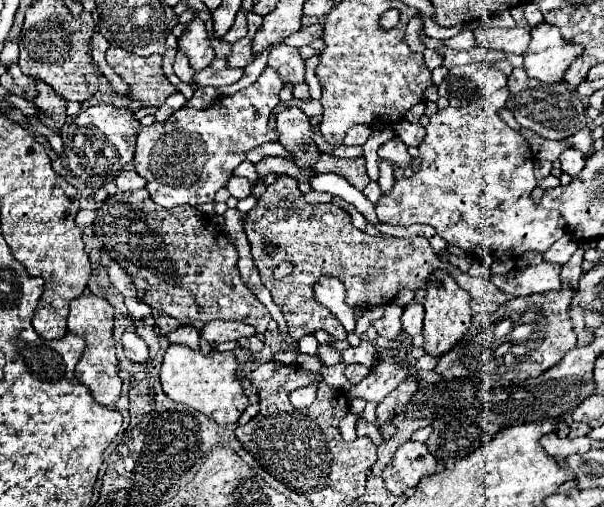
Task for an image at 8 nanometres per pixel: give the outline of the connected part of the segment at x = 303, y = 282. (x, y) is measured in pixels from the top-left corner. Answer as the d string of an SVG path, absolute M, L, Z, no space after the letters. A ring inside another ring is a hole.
M279 175L275 183L267 187L257 205L247 213L243 229L249 239L255 265L261 273L261 281L271 291L273 303L283 311L289 333L295 339L315 333L317 329L325 329L335 339L346 340L347 332L337 323L335 315L331 315L331 311L313 297L311 283L321 275L339 277L347 289L347 305L363 311L395 301L401 289L423 289L429 273L439 267L451 273L457 285L473 299L493 299L497 305L503 305L513 297L495 287L487 277L471 277L461 273L449 261L443 261L421 235L405 239L387 235L375 237L357 229L351 215L335 205L309 205L303 199L297 181L289 175ZM281 261L291 261L297 269L285 279L273 279L273 269Z

